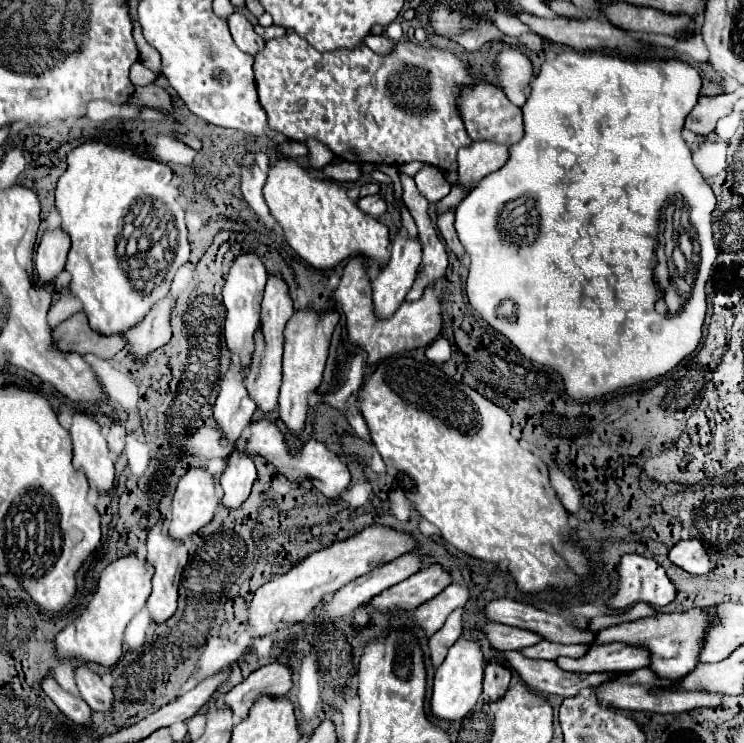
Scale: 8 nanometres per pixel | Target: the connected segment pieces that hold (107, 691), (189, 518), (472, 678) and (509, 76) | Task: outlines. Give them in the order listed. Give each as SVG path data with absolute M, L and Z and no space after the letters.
M79 666L75 670L75 682L83 700L91 706L91 710L101 714L113 712L113 706L115 706L113 690L111 686L105 684L105 680L99 674L91 672L87 666Z
M203 468L189 470L177 484L173 496L173 510L169 522L169 536L177 542L185 542L197 534L199 528L211 522L217 508L215 480Z
M459 638L447 652L447 658L443 664L435 670L433 680L433 694L431 694L431 714L439 720L463 720L469 712L473 712L475 704L481 698L481 686L483 686L483 654L477 642Z
M507 46L501 50L499 58L499 80L501 80L501 88L507 94L507 98L515 104L515 106L523 106L525 104L525 96L521 92L521 84L529 84L533 78L533 68L529 58L523 54L521 48L515 46Z

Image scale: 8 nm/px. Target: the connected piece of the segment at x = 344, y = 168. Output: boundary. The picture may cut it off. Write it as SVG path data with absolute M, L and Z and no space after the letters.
M337 162L337 164L329 164L325 166L325 176L337 182L355 182L361 176L361 170L357 164L353 162Z

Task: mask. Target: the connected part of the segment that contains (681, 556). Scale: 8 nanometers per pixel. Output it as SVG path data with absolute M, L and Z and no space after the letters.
M697 538L675 542L669 550L669 560L689 574L707 574L711 570L709 556Z

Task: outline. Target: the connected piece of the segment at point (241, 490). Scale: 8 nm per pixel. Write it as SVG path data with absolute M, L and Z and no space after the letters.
M245 440L235 442L235 452L229 456L229 464L221 476L221 486L225 490L223 504L227 508L237 508L241 506L249 492L251 486L257 478L257 470L253 464L253 456L245 448Z

